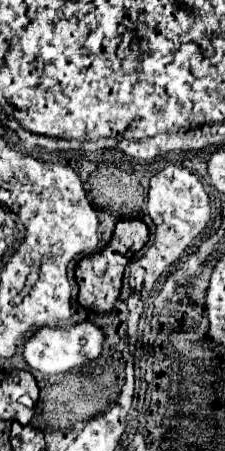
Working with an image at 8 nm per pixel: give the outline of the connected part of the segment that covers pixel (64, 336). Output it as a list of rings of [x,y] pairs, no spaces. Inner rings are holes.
[[[84,320],[74,326],[40,328],[32,338],[24,342],[22,356],[32,370],[38,370],[44,374],[64,374],[74,368],[82,367],[82,364],[88,360],[96,360],[102,352],[102,344],[104,344],[104,332],[96,324]]]

